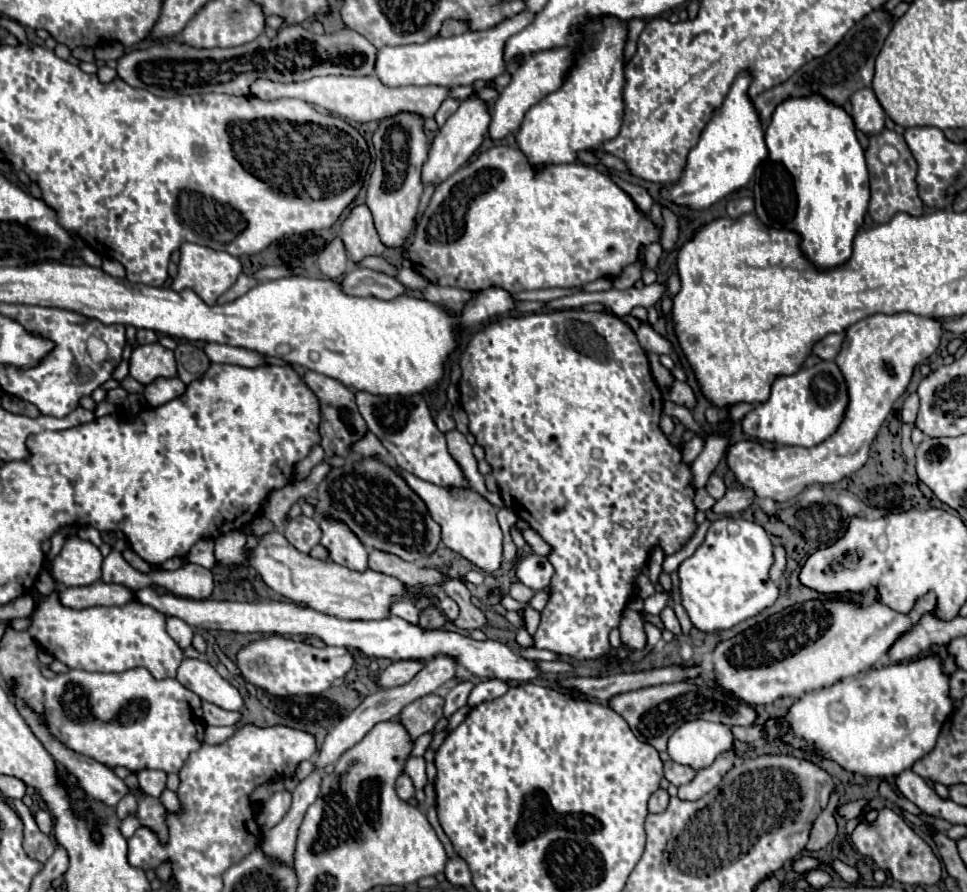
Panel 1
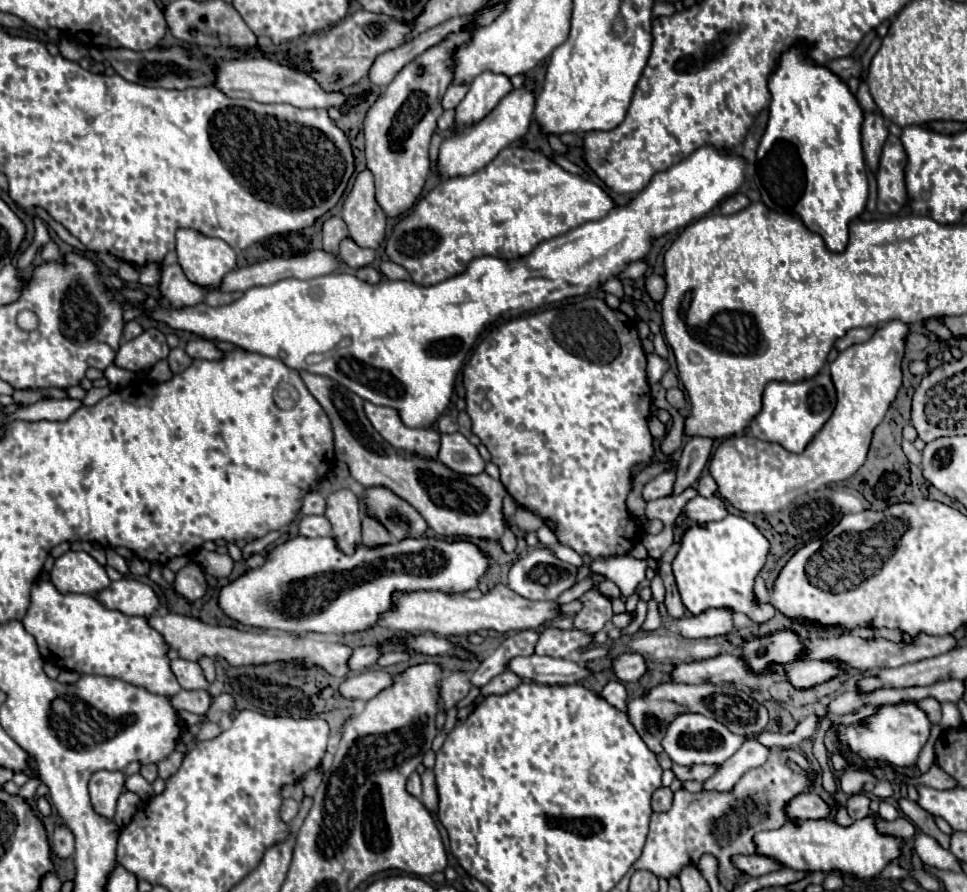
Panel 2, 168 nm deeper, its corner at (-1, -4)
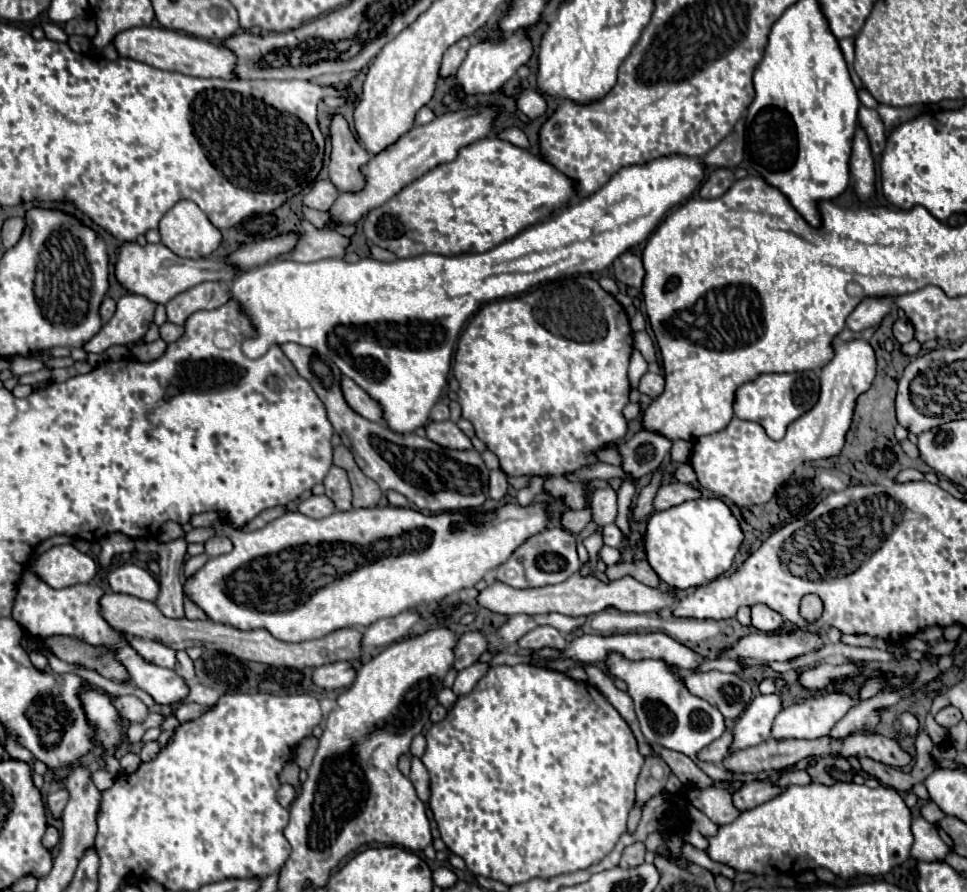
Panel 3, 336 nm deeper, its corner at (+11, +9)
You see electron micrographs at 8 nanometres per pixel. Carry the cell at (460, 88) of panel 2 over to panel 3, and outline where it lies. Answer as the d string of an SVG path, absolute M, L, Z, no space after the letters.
M461 39L459 43L451 45L451 47L445 51L443 63L441 63L441 69L439 69L439 75L441 75L443 79L449 79L449 77L453 77L453 75L457 73L457 69L459 69L459 65L463 63L469 47L471 47L471 41L469 41L469 39Z

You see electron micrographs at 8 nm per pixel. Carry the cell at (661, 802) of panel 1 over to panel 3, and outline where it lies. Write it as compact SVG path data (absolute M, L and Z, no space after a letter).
M647 757L641 775L637 779L637 795L635 795L635 805L629 813L629 825L627 831L635 831L633 825L639 823L641 819L641 807L655 795L659 795L659 791L665 789L669 777L669 767L663 759L655 759L655 757Z

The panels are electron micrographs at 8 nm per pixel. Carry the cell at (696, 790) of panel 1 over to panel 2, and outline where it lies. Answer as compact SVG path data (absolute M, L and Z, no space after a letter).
M749 738L743 742L743 746L729 758L725 760L717 774L711 776L707 782L705 782L705 790L731 790L735 786L735 782L751 768L757 768L761 766L765 760L769 758L769 748L759 744L757 740Z

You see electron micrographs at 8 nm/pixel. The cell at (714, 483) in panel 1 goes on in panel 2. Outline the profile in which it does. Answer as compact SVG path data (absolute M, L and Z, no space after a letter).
M703 474L703 476L699 478L699 482L697 482L697 492L699 492L699 496L705 496L705 498L713 496L713 494L717 492L715 480L713 480L709 474Z

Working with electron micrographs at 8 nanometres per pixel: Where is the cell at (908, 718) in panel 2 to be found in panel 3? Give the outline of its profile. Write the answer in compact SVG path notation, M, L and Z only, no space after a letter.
M901 713L899 715L899 721L901 721L901 727L907 735L917 735L919 731L919 723L917 723L917 717L913 713Z

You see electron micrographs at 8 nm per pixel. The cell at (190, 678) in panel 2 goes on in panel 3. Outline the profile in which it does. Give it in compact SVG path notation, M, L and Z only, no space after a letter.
M131 639L131 647L135 647L135 651L139 651L139 655L159 667L167 667L167 669L173 669L177 659L177 651L163 645L163 643L157 643L157 641L149 641L149 639Z

